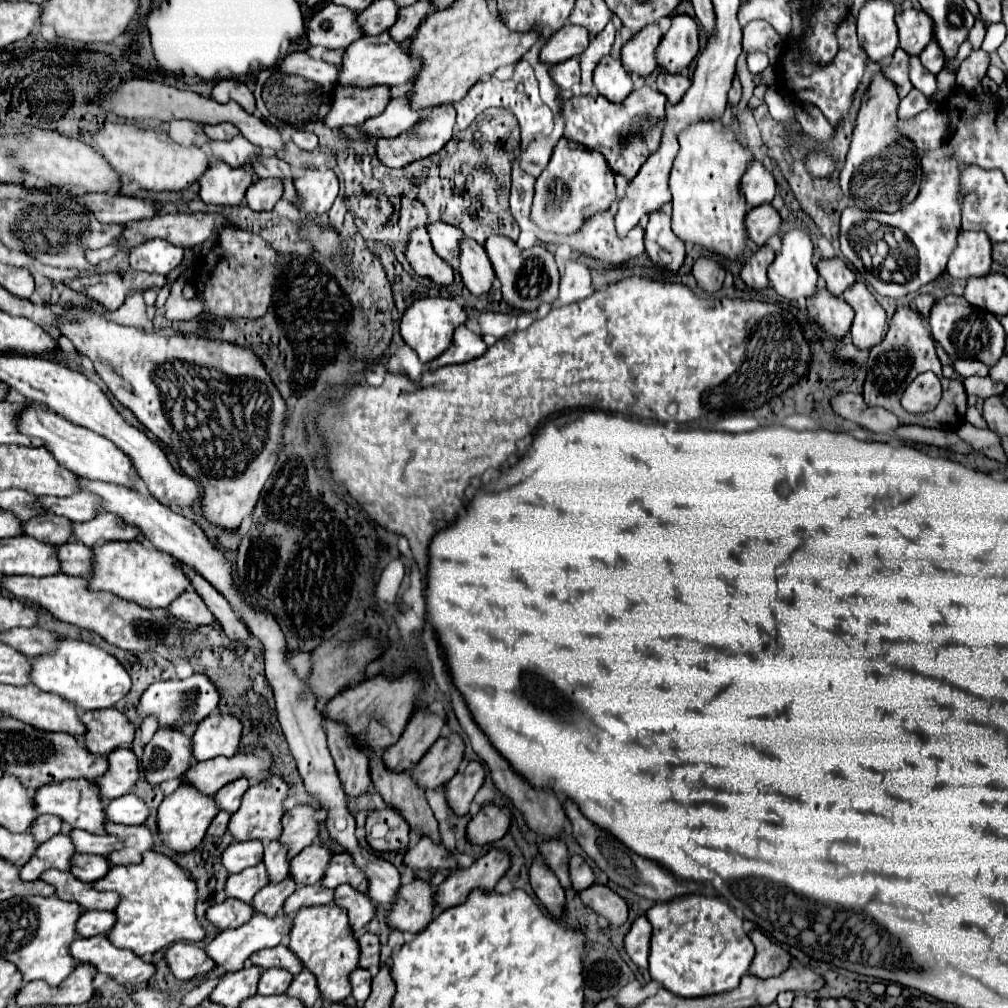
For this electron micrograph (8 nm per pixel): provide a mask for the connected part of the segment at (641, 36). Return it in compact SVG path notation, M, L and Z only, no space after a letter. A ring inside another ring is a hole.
M649 24L643 30L639 30L621 48L623 66L631 74L641 74L641 76L649 76L651 72L655 72L655 68L657 68L655 50L661 42L661 36L663 36L663 32L661 32L659 24Z

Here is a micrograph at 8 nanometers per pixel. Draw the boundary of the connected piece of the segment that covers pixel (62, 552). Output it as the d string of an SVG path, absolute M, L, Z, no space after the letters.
M71 542L59 548L59 558L61 558L61 572L71 574L71 576L85 576L89 578L93 574L93 548L81 544L81 542Z

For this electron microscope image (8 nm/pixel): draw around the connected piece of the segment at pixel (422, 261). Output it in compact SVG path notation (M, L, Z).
M425 228L411 230L405 256L419 276L429 278L441 286L449 286L453 282L453 268L443 258L433 254L433 246L429 246L429 234Z

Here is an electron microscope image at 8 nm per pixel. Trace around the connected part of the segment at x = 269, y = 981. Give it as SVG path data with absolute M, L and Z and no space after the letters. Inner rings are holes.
M269 968L261 976L257 992L265 994L265 996L281 994L281 992L285 992L289 988L291 980L293 980L293 974L289 974L287 970L283 970L283 968Z

